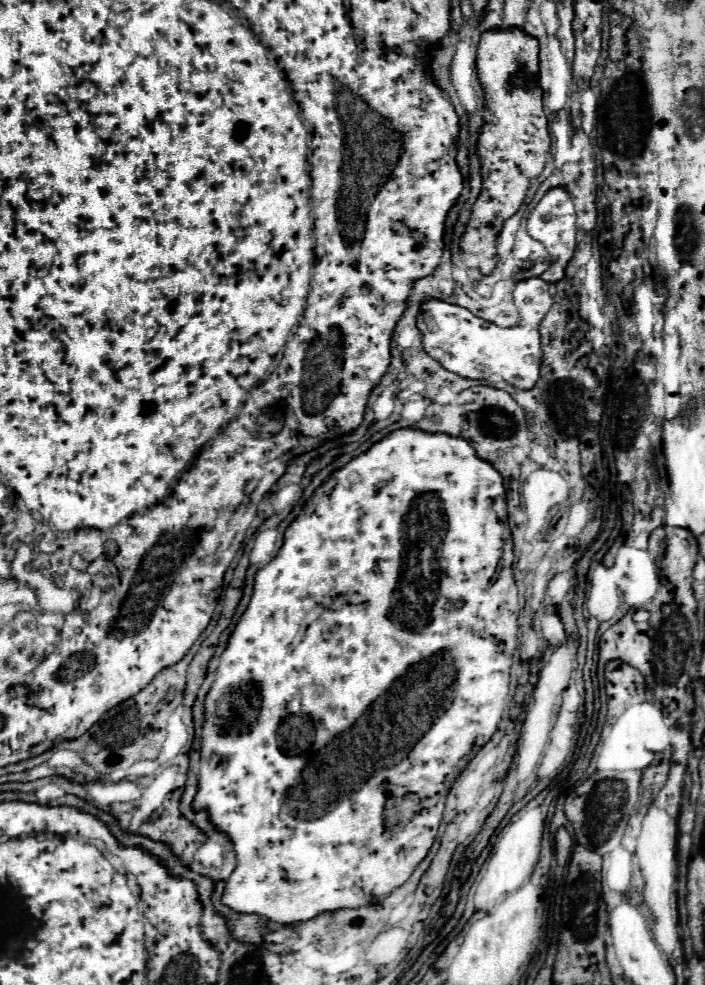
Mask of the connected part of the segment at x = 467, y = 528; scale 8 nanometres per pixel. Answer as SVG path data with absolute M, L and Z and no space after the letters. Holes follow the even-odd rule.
M399 428L399 430L393 430L389 432L383 440L375 442L367 452L363 452L361 456L353 458L351 462L347 462L343 468L335 470L333 472L333 478L335 478L335 488L329 492L329 494L315 494L307 500L305 508L301 510L301 514L287 526L285 530L285 538L283 538L283 546L281 550L277 552L277 556L265 564L257 576L255 576L255 586L253 586L253 594L251 594L251 600L253 602L253 596L255 598L265 598L263 592L267 592L267 598L275 598L275 600L281 600L283 602L283 608L285 608L285 614L291 614L295 616L295 624L303 624L303 628L307 628L307 632L303 632L303 640L299 640L299 644L291 644L291 648L247 648L247 644L255 644L255 640L267 640L267 632L263 632L263 628L259 628L259 624L255 624L255 620L251 620L251 612L245 612L243 618L237 622L235 630L231 632L229 636L229 642L227 642L227 648L223 650L223 654L219 656L219 668L215 672L215 682L213 686L209 688L207 696L205 696L205 724L203 724L203 744L201 744L201 764L199 764L199 792L195 794L195 808L207 808L207 814L211 816L211 824L229 836L229 840L233 842L235 846L235 856L237 856L237 866L233 870L233 874L225 880L225 890L223 890L223 896L221 896L221 902L225 906L229 906L231 910L235 912L255 912L257 916L267 916L267 920L271 920L271 924L297 924L297 922L307 922L307 920L313 920L315 916L323 914L323 912L333 912L333 910L339 910L339 908L361 908L361 906L367 906L367 904L375 904L375 900L383 898L383 896L389 896L393 890L401 888L409 876L415 872L415 868L421 864L421 860L429 854L433 842L435 842L435 836L437 836L437 828L441 824L441 814L443 814L443 806L445 806L445 800L439 800L431 810L423 810L421 816L417 816L415 820L411 820L407 826L405 826L405 832L401 832L399 836L393 836L389 834L389 830L385 828L385 822L383 822L383 806L389 798L389 794L413 794L415 798L419 800L425 800L425 798L433 798L433 796L439 796L439 798L445 798L447 792L451 790L453 782L459 778L459 774L467 768L467 764L475 758L475 754L481 750L483 744L489 742L489 738L495 734L497 726L499 726L499 720L501 720L501 714L503 714L503 708L505 708L505 696L509 692L509 668L511 668L511 656L515 652L515 646L517 646L517 610L519 610L519 600L517 600L517 586L515 586L515 578L513 578L513 560L515 560L515 554L513 554L513 538L511 538L511 530L505 522L501 522L499 514L495 512L493 508L493 502L495 498L499 496L505 496L505 486L503 486L503 476L491 466L487 464L487 460L479 458L475 454L475 448L471 448L471 444L467 440L463 440L461 436L447 436L445 432L437 432L437 434L429 434L429 432L423 432L423 430L417 430L417 428ZM346 593L359 594L359 602L357 604L347 604L339 610L331 608L333 604L333 598L337 598L339 594ZM361 724L361 736L343 736L343 734L349 734L351 728L359 726Z

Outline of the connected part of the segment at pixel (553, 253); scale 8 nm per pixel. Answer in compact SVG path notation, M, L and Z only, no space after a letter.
M551 188L543 200L533 208L533 212L529 214L529 220L527 220L527 232L539 240L549 256L553 258L551 266L541 274L543 280L547 280L549 284L555 284L559 282L563 276L565 276L565 270L567 270L567 264L571 260L571 256L575 254L575 208L573 208L573 202L567 194L565 188Z

